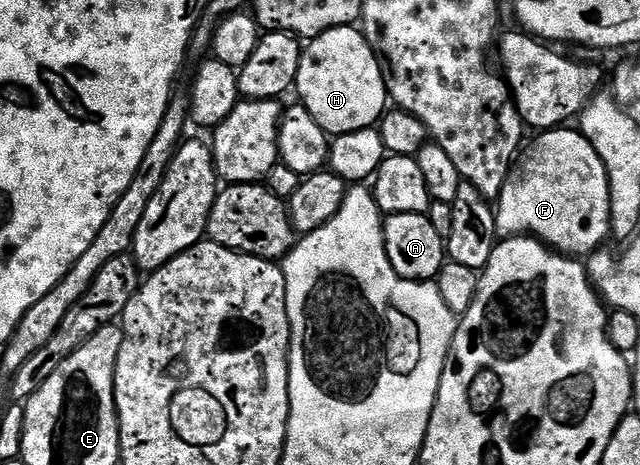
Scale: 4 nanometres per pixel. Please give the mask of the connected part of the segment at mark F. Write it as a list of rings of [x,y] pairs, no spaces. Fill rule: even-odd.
[[[563,125],[553,131],[541,132],[537,136],[538,140],[531,147],[529,144],[510,168],[502,192],[497,197],[494,212],[499,240],[533,237],[567,257],[590,257],[605,244],[602,243],[605,239],[611,238],[610,186],[604,161],[600,161],[600,153],[592,149],[581,130],[570,129]]]

